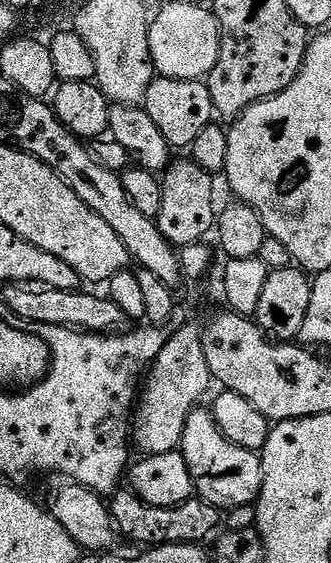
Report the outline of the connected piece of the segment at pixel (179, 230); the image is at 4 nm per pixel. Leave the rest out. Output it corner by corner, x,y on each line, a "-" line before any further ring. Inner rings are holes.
191,160
170,161
169,169
164,171
161,178
163,208
159,208
159,216
155,221
159,232
163,232
163,236
173,247
195,244
214,233
219,210
218,207
213,207
213,182
214,175
203,172
203,168
199,168
199,164

